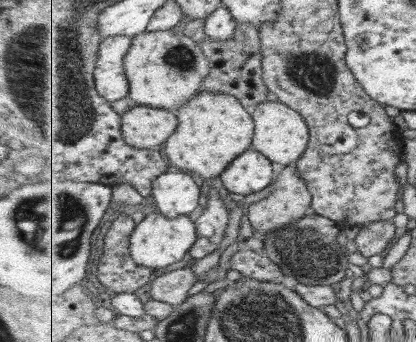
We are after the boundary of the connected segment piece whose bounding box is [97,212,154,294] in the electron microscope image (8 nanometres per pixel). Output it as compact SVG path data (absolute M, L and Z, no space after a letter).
M121 212L117 213L110 223L104 238L104 246L102 248L101 260L98 263L98 280L101 284L109 289L112 289L117 294L123 292L135 292L141 286L145 286L151 276L153 276L153 268L137 264L132 257L132 234L136 230L136 224L133 222L131 215L126 215Z

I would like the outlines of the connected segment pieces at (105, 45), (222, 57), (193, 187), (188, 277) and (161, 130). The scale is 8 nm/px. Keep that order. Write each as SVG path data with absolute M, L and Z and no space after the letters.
M113 35L103 39L98 53L96 87L98 93L112 103L130 96L130 82L125 70L125 56L133 44L129 35Z
M239 22L237 32L231 40L212 39L207 35L199 45L209 57L209 67L213 67L212 74L205 78L204 89L233 94L242 102L243 107L251 111L262 102L267 102L270 90L264 79L263 49L261 49L263 45L261 45L259 27L251 22Z
M171 169L153 182L152 198L155 208L167 218L181 214L195 216L199 208L202 188L192 173Z
M192 268L175 269L161 274L151 282L152 299L177 308L190 297L191 288L197 284L196 272Z
M139 105L122 115L122 133L133 148L157 148L180 125L177 112Z

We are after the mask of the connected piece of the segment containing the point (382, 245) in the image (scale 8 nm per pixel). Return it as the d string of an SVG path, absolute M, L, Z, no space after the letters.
M381 221L378 224L363 227L355 242L357 251L364 257L383 256L395 241L395 226L392 221Z

